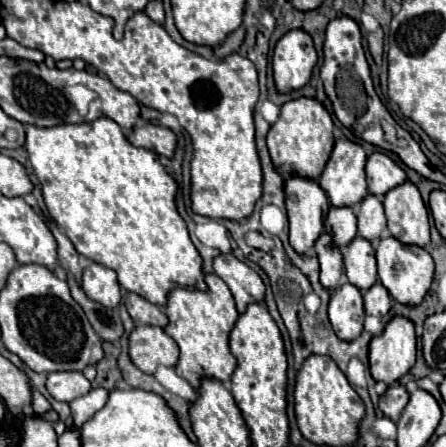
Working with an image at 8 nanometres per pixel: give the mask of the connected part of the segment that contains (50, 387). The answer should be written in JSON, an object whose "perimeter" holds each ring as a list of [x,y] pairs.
{"perimeter":[[[51,372],[47,378],[47,392],[55,400],[71,402],[85,396],[89,390],[91,382],[83,376],[83,372]]]}

